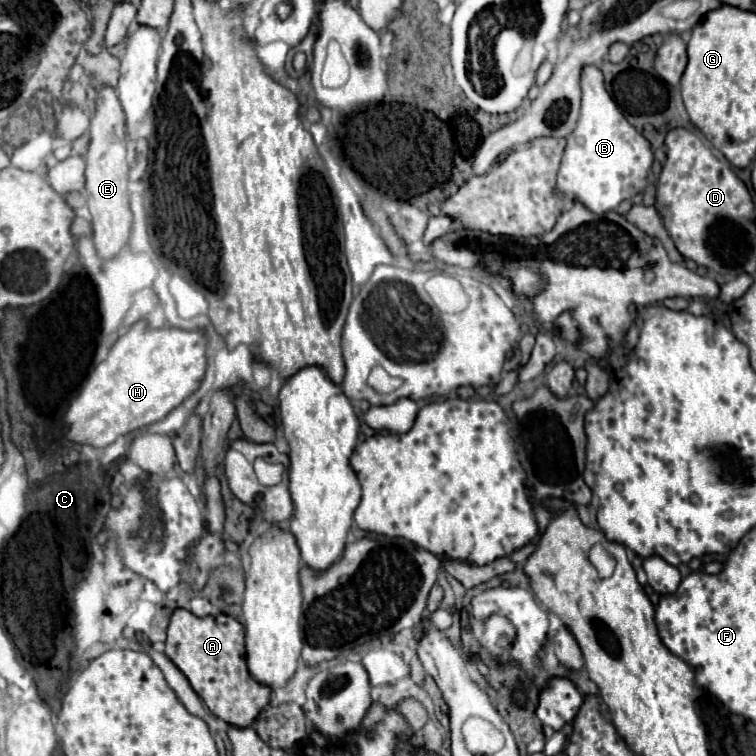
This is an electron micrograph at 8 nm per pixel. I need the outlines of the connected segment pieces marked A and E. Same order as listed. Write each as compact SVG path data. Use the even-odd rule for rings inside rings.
M176 609L172 613L168 631L166 631L166 655L170 657L170 661L186 675L186 679L190 681L192 689L202 697L202 701L206 703L206 707L222 721L226 721L228 725L234 727L248 727L254 723L254 719L258 717L258 713L268 705L270 701L270 687L260 685L258 681L254 681L248 673L246 667L246 649L244 649L244 627L228 615L216 615L216 617L196 617L186 609Z
M104 85L94 97L94 115L90 119L88 129L88 151L84 155L86 161L86 205L92 215L94 225L94 247L102 259L110 259L116 255L130 237L132 213L128 199L128 159L126 159L126 127L124 127L124 111L118 101L114 87Z

